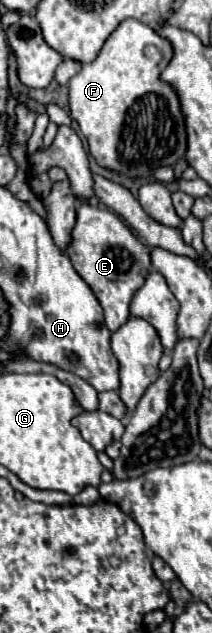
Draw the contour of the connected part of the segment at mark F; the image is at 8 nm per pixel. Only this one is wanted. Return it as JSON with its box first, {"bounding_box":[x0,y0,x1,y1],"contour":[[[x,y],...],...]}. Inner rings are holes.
{"bounding_box":[69,18,187,176],"contour":[[[133,18],[123,20],[117,30],[107,38],[95,62],[85,64],[71,80],[69,80],[69,106],[71,118],[77,120],[83,136],[89,142],[89,152],[95,160],[111,168],[119,174],[127,176],[149,176],[159,166],[175,166],[175,162],[185,156],[187,150],[187,134],[185,134],[185,118],[181,114],[181,104],[175,90],[159,80],[159,74],[171,61],[173,50],[169,42],[157,32]]]}

